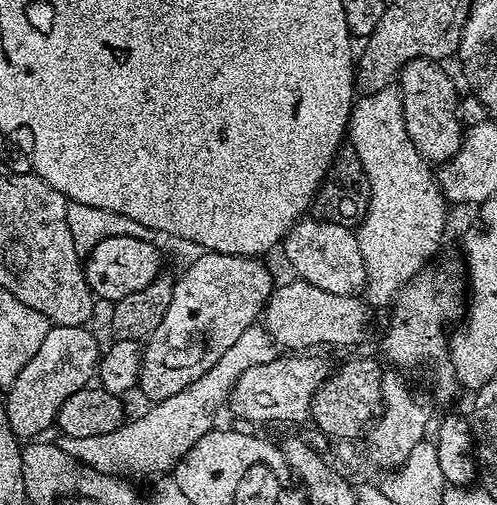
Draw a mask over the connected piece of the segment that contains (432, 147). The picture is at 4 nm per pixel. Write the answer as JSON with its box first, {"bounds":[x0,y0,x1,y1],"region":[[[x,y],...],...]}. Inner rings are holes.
{"bounds":[398,57,462,163],"region":[[[415,57],[413,61],[400,68],[398,88],[404,104],[406,131],[424,161],[443,163],[459,154],[462,147],[460,147],[460,121],[455,113],[455,109],[458,109],[456,85],[448,78],[444,67],[437,62],[427,61],[425,57]]]}

